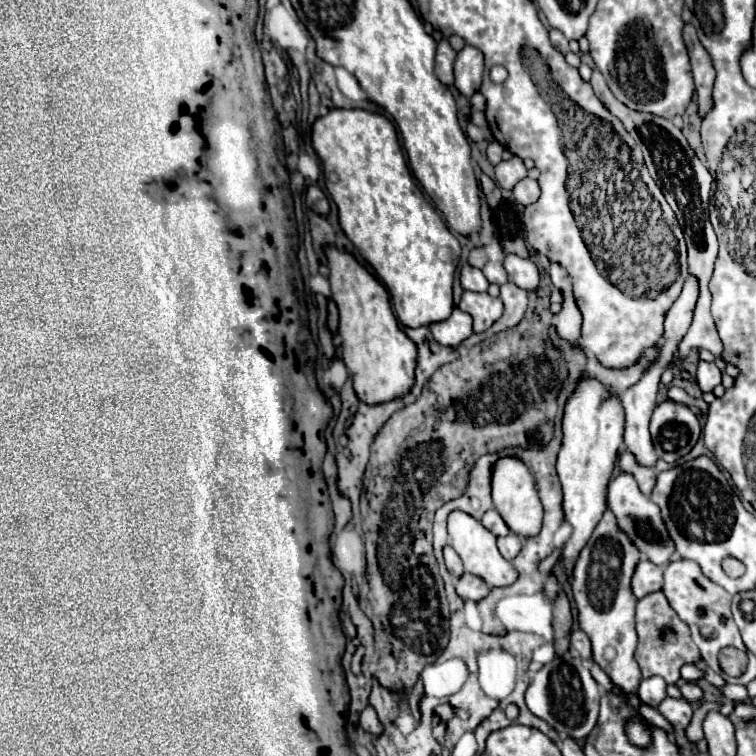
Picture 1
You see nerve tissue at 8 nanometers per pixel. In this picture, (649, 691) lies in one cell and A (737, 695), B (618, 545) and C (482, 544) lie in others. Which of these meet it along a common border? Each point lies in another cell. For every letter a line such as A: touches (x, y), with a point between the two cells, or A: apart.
A: apart
B: touches (638, 686)
C: apart

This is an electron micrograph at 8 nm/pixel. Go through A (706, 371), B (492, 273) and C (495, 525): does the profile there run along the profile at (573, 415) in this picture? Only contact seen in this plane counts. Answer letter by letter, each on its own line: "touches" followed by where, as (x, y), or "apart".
A: apart
B: apart
C: apart

